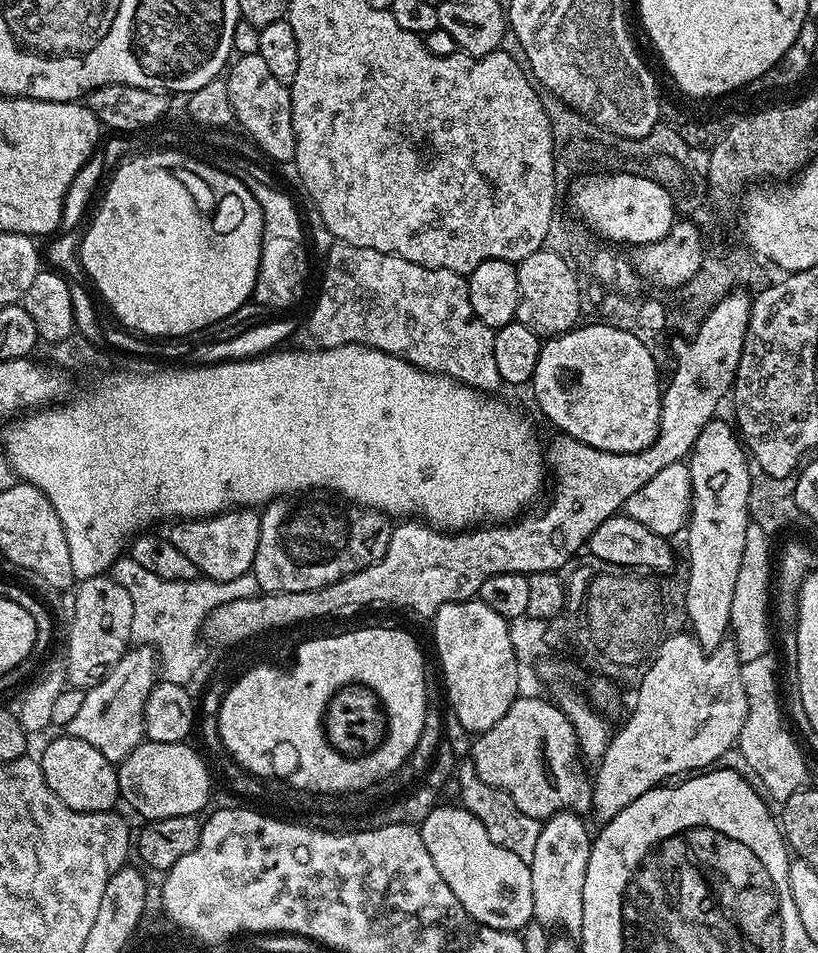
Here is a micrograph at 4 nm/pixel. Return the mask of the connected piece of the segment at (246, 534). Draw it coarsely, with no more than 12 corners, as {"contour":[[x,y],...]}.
{"contour":[[255,507],[173,524],[172,544],[201,577],[251,573]]}

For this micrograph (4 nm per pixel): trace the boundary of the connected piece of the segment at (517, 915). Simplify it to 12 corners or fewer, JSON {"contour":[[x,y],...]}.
{"contour":[[468,808],[419,825],[466,914],[519,933],[534,920],[529,861]]}

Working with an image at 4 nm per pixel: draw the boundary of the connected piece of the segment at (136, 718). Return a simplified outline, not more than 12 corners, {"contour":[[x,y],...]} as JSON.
{"contour":[[132,646],[67,735],[119,765],[145,739],[158,657]]}

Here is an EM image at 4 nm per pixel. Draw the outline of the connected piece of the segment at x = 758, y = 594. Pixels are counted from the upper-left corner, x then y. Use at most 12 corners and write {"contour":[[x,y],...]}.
{"contour":[[749,523],[731,602],[741,663],[771,652],[774,558]]}

